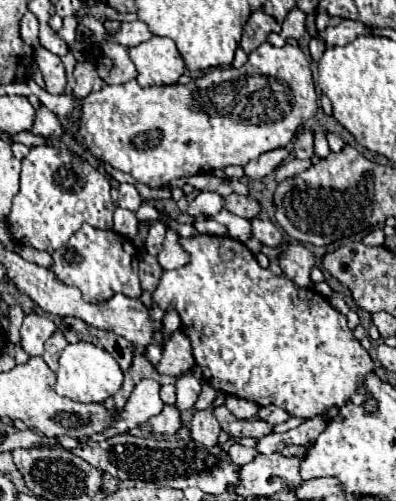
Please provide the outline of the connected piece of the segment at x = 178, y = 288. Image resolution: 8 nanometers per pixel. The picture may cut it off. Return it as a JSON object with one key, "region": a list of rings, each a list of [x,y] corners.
{"region":[[[199,235],[181,239],[181,245],[191,253],[191,263],[163,273],[153,293],[153,303],[163,311],[179,311],[183,333],[193,341],[195,363],[213,387],[257,405],[273,403],[289,415],[309,419],[325,415],[333,405],[343,407],[363,379],[375,371],[369,353],[353,339],[345,315],[333,309],[329,301],[315,291],[297,289],[285,275],[275,277],[269,269],[261,269],[243,243],[231,237]]]}

